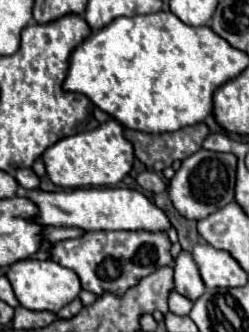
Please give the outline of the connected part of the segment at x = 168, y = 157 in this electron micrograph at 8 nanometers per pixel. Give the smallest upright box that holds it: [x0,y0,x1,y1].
[123,123,209,173]

